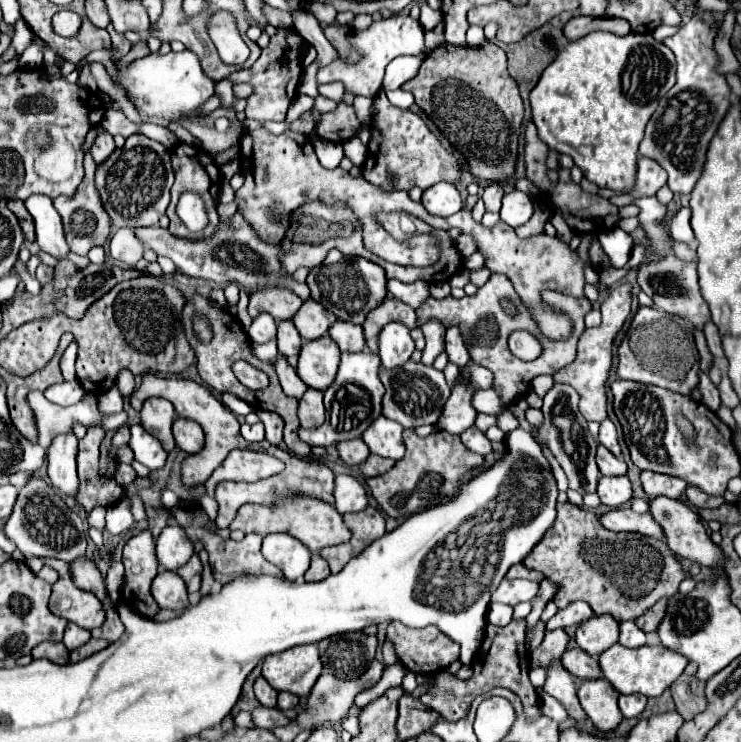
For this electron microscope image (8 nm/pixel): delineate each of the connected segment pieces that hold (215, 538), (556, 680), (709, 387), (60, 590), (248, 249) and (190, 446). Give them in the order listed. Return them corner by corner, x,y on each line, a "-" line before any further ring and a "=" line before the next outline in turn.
197,510
195,512
195,522
191,528
187,528
187,536
191,538
191,542
203,542
205,550
209,552
209,564
211,564
211,570
213,570
213,576
219,584
229,584
233,578
237,576
261,576
261,574
271,574
271,576
277,576
281,578
283,574
277,570
277,566
273,566
271,562
267,562
263,556
261,556
261,540
263,536
261,534
247,534
241,542
233,542
233,540
225,540
221,538
219,534
213,534
213,532
207,532
203,526
207,522
207,514
203,510
=
553,660
547,666
547,680
543,686
543,692
551,694
553,698
557,698
569,712
571,718
575,718
577,722
587,720
587,714
583,712
579,700
577,700
577,682
575,678
561,666
559,660
=
699,374
699,386
697,386
699,390
701,390
701,394
703,394
703,404
707,406
707,408
711,408
711,410
717,410
719,408
719,404
721,404
721,400
719,400
719,390
713,386
713,382
709,380
709,376
707,374
=
55,558
42,559
45,565
59,572
59,580
53,586
53,594
49,600
49,610
55,616
61,616
85,630
99,628
105,620
101,602
91,592
85,592
73,584
67,562
=
239,212
233,216
229,232
217,230
211,238
205,238
201,242
187,242
183,238
175,238
173,234
169,234
167,228
161,228
161,226
135,228
135,236
147,248
155,250
159,256
171,258
175,262
175,266
187,276
205,278
215,284
227,284
227,282
235,280
239,286
243,286
247,290
257,290
263,286
287,286
303,300
309,298
307,284
297,284
297,282
291,282
291,280
285,280
279,276
279,270
281,270
279,246
263,242
257,236
257,232
253,230
253,226
249,226
249,222
245,222
245,218
=
175,418
173,436
175,436
177,446
187,454
199,452
203,448
203,444
205,444
201,426
197,422
193,422
193,420
187,420
187,418

